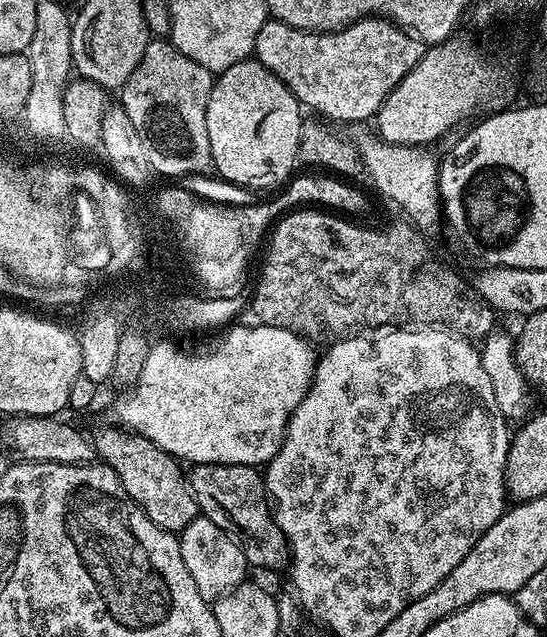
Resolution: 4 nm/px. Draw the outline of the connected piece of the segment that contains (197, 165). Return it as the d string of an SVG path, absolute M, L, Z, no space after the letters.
M151 39L148 40L145 47L145 55L141 55L141 63L137 63L137 67L133 71L133 75L129 75L129 79L123 84L121 90L121 104L126 115L129 115L130 122L136 127L138 135L144 141L145 151L148 152L148 161L152 170L156 174L164 173L167 177L187 177L190 173L211 173L215 168L211 152L209 151L209 137L205 131L205 107L209 103L209 95L211 94L211 82L213 74L205 67L201 67L201 63L193 63L193 59L189 59L189 55L181 55L181 51L177 51L177 47L171 44L167 39Z

